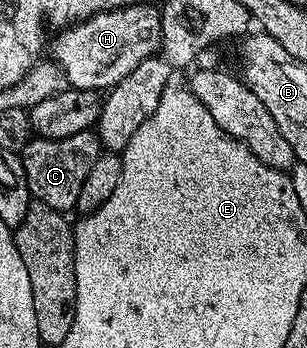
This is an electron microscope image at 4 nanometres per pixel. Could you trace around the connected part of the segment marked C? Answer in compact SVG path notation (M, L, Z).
M94 131L68 135L68 139L34 137L22 148L20 154L31 198L52 207L57 213L65 214L66 209L73 210L80 199L80 187L84 187L84 178L88 171L92 171L92 163L96 163L99 152L100 142Z

